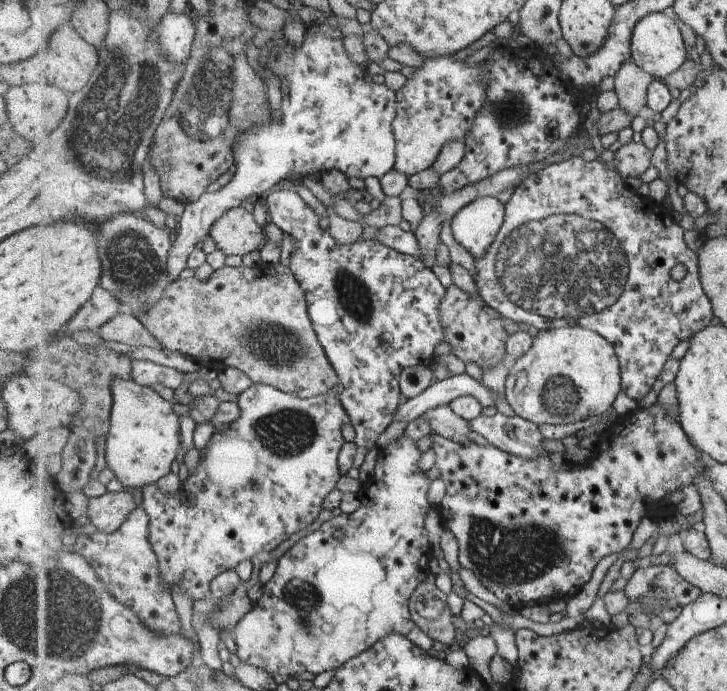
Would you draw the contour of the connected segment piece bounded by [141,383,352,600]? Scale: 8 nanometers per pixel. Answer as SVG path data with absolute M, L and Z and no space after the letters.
M253 383L251 388L243 391L238 396L237 403L242 410L241 416L232 422L227 428L214 433L211 442L208 444L207 450L200 452L200 460L189 478L181 483L179 490L175 494L163 492L162 488L155 484L148 484L142 487L142 507L145 512L149 513L149 542L153 545L153 550L157 553L159 559L161 576L164 579L165 586L169 588L169 592L175 592L175 586L179 586L183 592L187 592L189 596L193 596L193 600L209 600L213 598L211 584L213 580L225 571L237 568L239 562L243 560L251 560L253 556L257 556L259 552L271 552L277 546L281 546L283 542L287 542L293 534L309 528L317 516L321 514L321 510L325 508L325 500L329 494L335 490L339 478L341 478L339 468L339 455L343 450L345 438L343 438L343 425L352 421L348 414L348 410L342 404L339 396L333 394L321 394L315 397L301 398L293 393L286 393L277 386L271 386L261 383Z

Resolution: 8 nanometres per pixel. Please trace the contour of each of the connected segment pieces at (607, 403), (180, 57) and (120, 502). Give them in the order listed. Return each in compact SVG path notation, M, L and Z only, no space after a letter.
M579 324L539 330L531 350L519 358L510 369L506 384L506 399L517 415L535 424L557 426L585 420L591 416L605 414L622 391L622 372L620 357L616 348L603 335Z
M170 11L159 24L161 50L178 63L187 63L192 54L197 28L187 12L178 14Z
M107 491L99 498L88 501L85 520L97 528L97 533L113 534L137 508L135 496L131 492Z

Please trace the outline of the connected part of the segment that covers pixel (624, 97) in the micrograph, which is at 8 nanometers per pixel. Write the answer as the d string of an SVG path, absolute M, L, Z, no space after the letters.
M631 57L625 60L613 76L613 90L617 96L617 109L625 110L633 118L648 106L648 90L654 81L652 74L643 70Z

